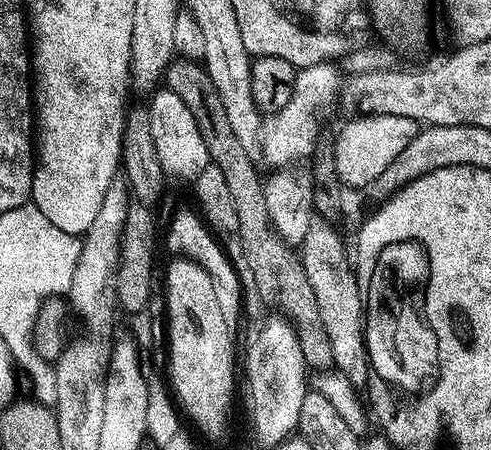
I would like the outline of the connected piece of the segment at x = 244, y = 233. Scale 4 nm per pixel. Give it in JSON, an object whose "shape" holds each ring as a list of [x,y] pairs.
{"shape":[[[175,58],[166,69],[164,83],[168,90],[180,97],[180,101],[184,101],[184,105],[188,105],[188,109],[192,109],[192,117],[196,117],[196,125],[200,128],[200,137],[204,137],[204,149],[208,149],[211,164],[220,169],[220,174],[228,184],[228,193],[232,193],[232,205],[236,205],[238,222],[236,238],[242,242],[242,259],[247,269],[254,274],[255,289],[262,291],[264,302],[275,303],[278,306],[275,308],[281,309],[289,317],[300,341],[300,351],[304,357],[308,357],[310,345],[316,345],[318,341],[316,337],[322,335],[328,339],[328,333],[324,333],[324,320],[320,317],[320,308],[316,306],[316,296],[308,281],[308,273],[304,273],[299,252],[283,243],[270,224],[264,179],[258,176],[254,168],[251,148],[242,143],[240,137],[236,137],[224,104],[220,102],[220,93],[216,93],[216,85],[212,85],[212,77],[208,77],[201,62]]]}

